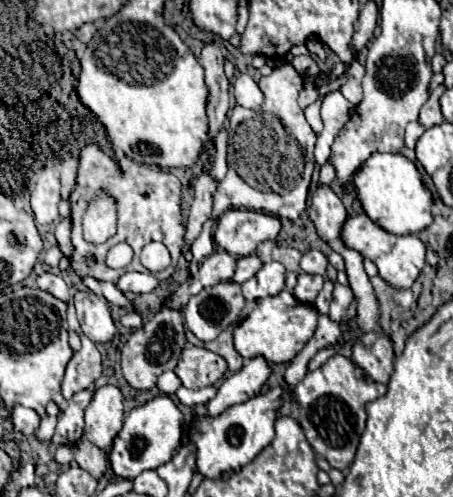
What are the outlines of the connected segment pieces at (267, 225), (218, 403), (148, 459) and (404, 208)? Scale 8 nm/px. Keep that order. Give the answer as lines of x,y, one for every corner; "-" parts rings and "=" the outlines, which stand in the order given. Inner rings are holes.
226,210
218,218
214,240
234,256
248,256
264,240
274,240
282,224
276,216
256,210
=
264,358
246,360
242,370
238,370
236,374
228,376
222,382
216,396
208,402
208,414
220,416
226,408
256,396
262,384
268,380
268,376
270,376
270,364
=
160,394
150,402
146,402
144,406
134,408
126,416
124,426
110,450
112,470
116,476
132,480
144,470
154,470
166,464
180,446
180,442
182,442
182,412
170,396
=
372,154
356,172
354,186
364,212
390,234
418,234
432,224
432,192
414,162
404,154

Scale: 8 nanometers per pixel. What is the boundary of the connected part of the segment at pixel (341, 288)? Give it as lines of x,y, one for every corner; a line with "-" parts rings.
336,284
334,286
334,298
330,302
330,314
328,316
332,320
340,322
342,316
346,314
346,310
348,310
348,306
352,304
352,300
354,300
352,288
350,286
344,286
344,284

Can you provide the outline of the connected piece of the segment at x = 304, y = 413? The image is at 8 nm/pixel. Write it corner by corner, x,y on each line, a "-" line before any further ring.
340,354
326,360
318,370
306,374
296,384
294,394
296,402
300,404
298,422
314,452
324,456
332,468
344,472
354,462
360,436
364,434
366,426
364,406
380,396
380,388
384,386
376,382
366,382
362,378
362,372
356,366
352,366
352,360

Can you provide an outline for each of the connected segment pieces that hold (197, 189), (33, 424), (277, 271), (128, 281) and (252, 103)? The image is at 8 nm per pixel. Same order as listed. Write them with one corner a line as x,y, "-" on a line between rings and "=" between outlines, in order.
204,168
204,172
198,176
198,180
194,184
194,202
192,202
186,232
184,232
186,244
194,244
194,240
200,236
202,224
210,218
214,190
216,190
216,182
210,178
208,168
=
16,406
12,410
12,424
14,424
14,430
20,430
24,436
32,436
40,426
40,414
32,408
=
266,262
262,268
242,284
242,294
248,302
254,302
258,298
276,296
284,290
284,266
280,262
=
128,272
124,274
118,284
116,284
122,292
134,292
134,294
142,294
142,292
152,292
158,286
158,280
152,274
140,274
140,272
=
240,74
236,80
234,80
234,96
236,96
236,102
244,108
256,108
260,106
262,102
262,92
258,88
258,84
248,76
248,74

